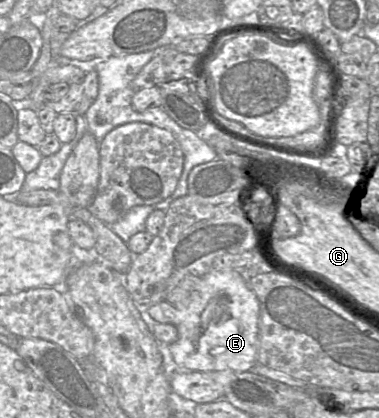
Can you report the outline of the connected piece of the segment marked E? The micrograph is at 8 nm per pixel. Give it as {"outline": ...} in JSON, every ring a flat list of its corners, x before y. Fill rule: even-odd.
{"outline":[[214,271,205,275,198,288,193,295,188,299,188,303,183,308,177,308,177,324,175,327,178,331,178,339,176,342,168,345,173,361,180,367,180,370,188,370,192,372,217,372,224,370,233,370,238,372,248,372,257,364,258,354,258,321,259,321,260,305,254,292,248,287,241,274,236,271]]}

